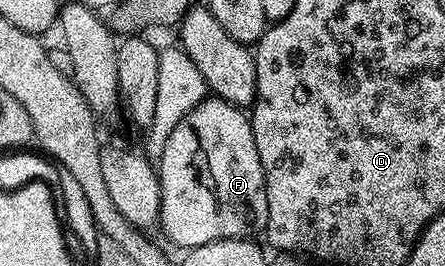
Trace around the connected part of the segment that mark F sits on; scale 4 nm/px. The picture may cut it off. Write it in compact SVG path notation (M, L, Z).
M208 97L202 99L200 103L194 104L191 110L184 114L183 119L169 133L165 141L165 149L157 161L159 173L159 184L161 185L161 209L159 210L159 223L163 231L182 249L200 247L206 243L211 243L214 239L245 239L255 237L255 234L266 232L267 218L269 217L269 205L267 204L267 186L265 177L261 169L261 157L257 157L257 141L253 141L253 129L248 112L241 107L235 107L229 101L218 97Z

